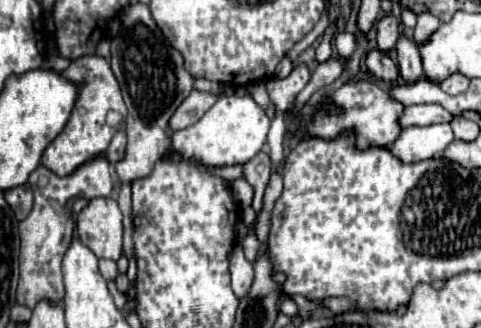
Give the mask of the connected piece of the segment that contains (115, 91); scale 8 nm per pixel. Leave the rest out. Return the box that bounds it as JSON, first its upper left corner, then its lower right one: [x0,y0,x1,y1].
[43,56,127,176]

